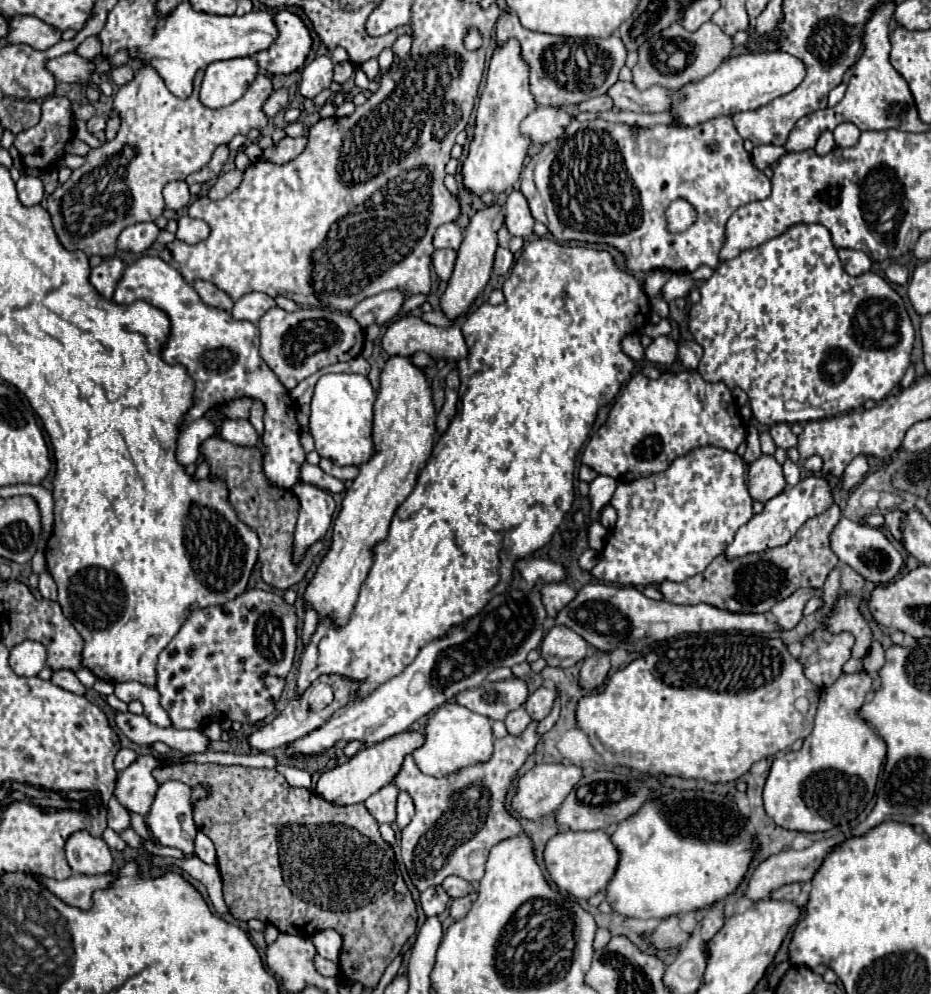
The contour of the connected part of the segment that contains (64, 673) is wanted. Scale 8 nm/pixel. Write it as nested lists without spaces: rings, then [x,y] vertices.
[[[57,670],[57,672],[53,672],[51,682],[53,682],[53,684],[57,684],[59,688],[69,690],[69,692],[79,694],[79,696],[83,696],[83,694],[87,692],[87,688],[79,682],[79,678],[77,678],[73,672],[69,672],[69,670]]]

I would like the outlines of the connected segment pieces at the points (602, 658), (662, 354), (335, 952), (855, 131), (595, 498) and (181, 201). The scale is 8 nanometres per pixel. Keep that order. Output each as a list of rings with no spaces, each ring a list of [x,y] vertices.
[[[597,652],[597,656],[585,658],[585,662],[581,666],[581,674],[579,674],[579,686],[587,688],[587,690],[599,688],[605,682],[609,668],[611,668],[609,658],[603,652]]]
[[[657,336],[645,348],[645,360],[653,364],[673,364],[677,356],[677,344],[667,336]]]
[[[317,930],[311,936],[311,942],[317,948],[317,954],[321,958],[327,958],[331,962],[339,960],[339,950],[341,950],[341,936],[335,930]]]
[[[843,122],[833,130],[833,136],[835,136],[835,142],[839,148],[851,148],[857,144],[861,130],[853,122]]]
[[[597,476],[591,482],[591,490],[589,490],[589,500],[595,508],[603,508],[609,504],[613,492],[617,488],[617,480],[613,480],[611,476]]]
[[[185,180],[169,182],[169,184],[165,186],[165,190],[163,190],[163,198],[165,198],[167,208],[171,208],[171,210],[179,210],[179,208],[187,206],[187,204],[189,204],[189,198],[191,198],[187,182],[185,182]]]

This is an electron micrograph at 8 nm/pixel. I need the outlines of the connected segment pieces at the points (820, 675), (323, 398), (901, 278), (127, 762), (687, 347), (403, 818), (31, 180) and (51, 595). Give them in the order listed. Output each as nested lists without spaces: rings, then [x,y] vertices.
[[[817,628],[811,636],[803,640],[803,654],[799,662],[805,668],[805,676],[819,688],[831,686],[841,674],[843,664],[851,658],[853,634],[829,634]]]
[[[325,374],[315,384],[309,428],[319,456],[339,466],[361,466],[375,454],[373,444],[373,402],[375,390],[361,374]]]
[[[889,264],[889,266],[885,268],[885,276],[887,276],[893,284],[907,284],[907,280],[909,280],[909,272],[907,272],[907,268],[901,266],[901,264]]]
[[[123,748],[119,754],[117,754],[117,760],[115,760],[115,768],[117,772],[123,772],[127,766],[131,766],[135,760],[139,758],[139,754],[135,750],[129,750],[129,748]]]
[[[691,340],[691,342],[683,342],[683,344],[679,346],[679,360],[681,360],[683,366],[689,368],[689,370],[695,370],[695,368],[697,368],[701,356],[703,356],[703,348],[701,348],[697,342],[693,342],[693,340]]]
[[[401,790],[399,800],[397,800],[397,826],[405,828],[411,822],[413,814],[415,814],[415,804],[413,804],[409,792]]]
[[[23,174],[17,180],[17,192],[19,192],[19,200],[25,206],[33,206],[39,204],[43,200],[43,182],[39,176],[31,176],[31,174]]]
[[[43,572],[39,576],[39,592],[47,600],[57,600],[57,584],[49,572]]]

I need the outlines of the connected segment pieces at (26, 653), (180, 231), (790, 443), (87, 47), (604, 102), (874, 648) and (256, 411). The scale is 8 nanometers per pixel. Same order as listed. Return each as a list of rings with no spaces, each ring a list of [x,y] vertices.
[[[25,640],[11,650],[9,664],[19,676],[37,676],[45,668],[45,646],[33,640]]]
[[[181,216],[179,220],[179,228],[177,228],[177,240],[185,242],[185,244],[199,244],[203,240],[207,240],[209,236],[209,226],[203,220],[195,220],[189,216]]]
[[[775,424],[775,426],[771,426],[769,434],[773,436],[775,444],[783,450],[789,450],[789,448],[797,446],[797,436],[791,432],[789,424]]]
[[[91,36],[91,38],[87,38],[87,40],[77,48],[77,54],[83,56],[83,58],[89,58],[89,60],[93,60],[99,52],[101,52],[99,36]]]
[[[607,94],[579,104],[579,110],[583,110],[583,112],[601,112],[601,110],[611,110],[611,108],[613,108],[613,100]]]
[[[877,640],[871,644],[871,650],[863,658],[863,662],[865,662],[865,670],[869,674],[877,674],[883,668],[883,664],[885,664],[885,650],[883,650],[883,646]]]
[[[255,400],[253,402],[253,408],[251,408],[251,424],[255,426],[255,430],[259,432],[259,435],[262,436],[264,432],[264,414],[265,414],[265,406],[259,402],[259,400]]]

